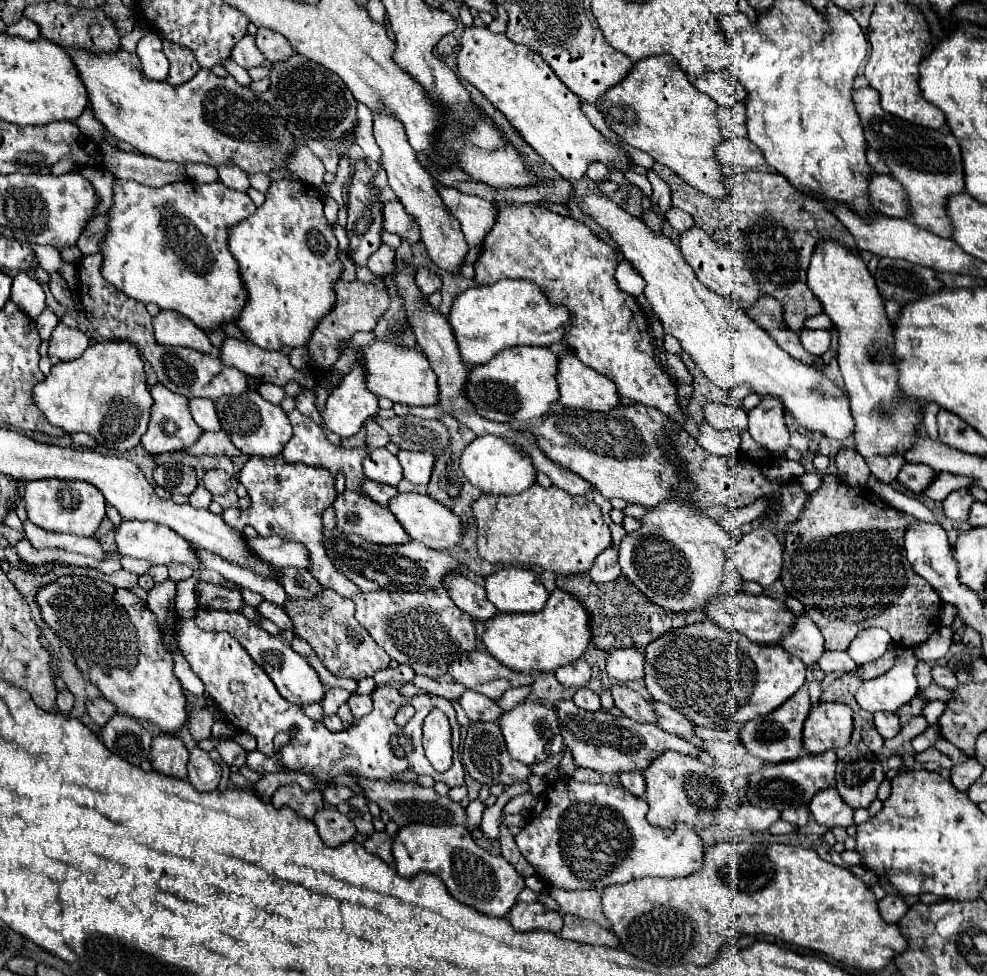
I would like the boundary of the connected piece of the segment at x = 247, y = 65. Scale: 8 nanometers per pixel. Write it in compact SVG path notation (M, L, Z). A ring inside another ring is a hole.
M245 35L241 41L237 41L231 49L231 59L241 65L243 69L251 69L251 67L259 67L265 63L265 57L261 55L261 51L255 47L255 37L253 35Z

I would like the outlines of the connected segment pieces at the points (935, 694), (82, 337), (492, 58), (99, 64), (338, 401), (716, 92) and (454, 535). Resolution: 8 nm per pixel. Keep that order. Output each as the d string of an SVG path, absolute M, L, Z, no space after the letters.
M931 683L929 687L925 687L925 689L921 689L921 691L919 691L919 697L921 697L921 699L925 699L927 703L929 703L929 701L935 701L935 699L945 701L945 699L949 699L949 691L947 691L947 689L943 689L943 687L937 687L935 683Z
M59 323L59 327L53 331L49 339L49 357L57 361L73 361L81 357L87 347L89 347L89 339L83 331Z
M477 25L465 27L461 33L459 51L457 51L457 75L463 81L477 87L485 95L485 99L489 99L493 107L507 117L507 121L517 129L523 141L527 141L549 165L553 165L553 169L565 181L571 181L571 183L581 181L585 177L587 163L593 159L603 161L609 169L629 167L627 155L621 149L609 145L607 139L589 123L589 119L579 107L579 97L553 73L553 69L543 61L543 57L537 51L529 49L527 45L509 41L505 33L491 33L487 27L477 27Z
M85 49L69 51L73 65L77 67L81 81L89 95L89 109L95 119L117 139L133 145L139 153L175 161L175 163L207 163L219 167L223 163L235 163L245 173L269 173L273 167L285 161L289 155L289 147L297 143L297 135L287 129L285 111L281 111L275 103L263 103L249 87L239 85L233 77L215 77L211 71L201 69L193 79L183 85L171 87L167 81L153 81L145 77L141 71L139 57L125 49L117 49L113 53L93 53Z
M353 367L351 373L343 377L341 385L331 391L325 409L321 411L323 429L341 439L353 437L377 409L377 397L369 395L365 383L361 383L361 367Z
M703 73L695 79L687 77L695 89L709 95L719 107L731 107L737 101L745 101L747 91L729 73Z
M399 493L389 501L389 511L395 515L395 519L405 527L411 541L423 543L425 547L431 547L435 551L445 551L459 543L461 539L461 523L457 521L457 515L453 515L447 507L441 507L435 499L421 493Z

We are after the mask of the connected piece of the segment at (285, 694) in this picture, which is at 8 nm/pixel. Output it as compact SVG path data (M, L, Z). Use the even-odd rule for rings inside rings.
M197 609L195 611L195 623L203 631L225 631L231 637L239 641L239 645L251 655L251 659L269 675L269 679L275 683L277 691L281 693L283 699L287 699L293 705L309 705L309 703L321 703L325 689L323 683L319 681L317 671L307 663L305 657L295 653L289 645L283 643L283 639L269 635L261 627L257 627L253 621L245 619L237 611L209 611L209 609Z

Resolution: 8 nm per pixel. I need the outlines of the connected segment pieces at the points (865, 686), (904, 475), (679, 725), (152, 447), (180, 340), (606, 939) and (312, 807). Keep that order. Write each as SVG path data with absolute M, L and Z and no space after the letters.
M901 649L901 657L897 665L869 681L863 681L855 693L855 701L861 709L875 713L875 711L891 711L895 713L903 703L911 701L917 693L917 679L913 669L917 659L913 649Z
M913 463L903 465L899 471L899 483L915 495L921 493L933 479L935 479L935 475L933 475L933 471L929 471L929 467L917 467Z
M649 701L653 711L655 711L655 723L669 731L669 733L675 733L679 737L693 737L693 723L687 721L679 711L675 711L673 707L665 705L665 703L659 703L659 701Z
M161 383L149 387L149 393L153 397L153 407L151 407L149 429L141 439L141 445L145 447L145 451L151 455L161 455L161 453L173 453L173 451L181 451L181 449L191 447L203 431L197 427L197 423L193 423L193 417L189 415L189 407L187 407L185 397L171 393Z
M161 311L157 317L153 317L153 327L157 341L163 345L181 345L201 353L213 353L207 333L175 311Z
M565 915L565 925L561 929L563 939L587 943L587 945L607 945L617 947L619 939L613 935L611 929L597 927L595 923L589 923L577 915Z
M299 785L279 787L271 799L275 807L291 807L297 815L305 819L313 819L313 815L325 807L321 791L303 791Z

